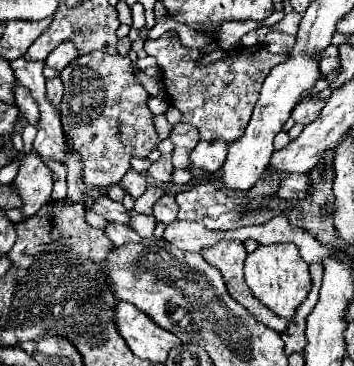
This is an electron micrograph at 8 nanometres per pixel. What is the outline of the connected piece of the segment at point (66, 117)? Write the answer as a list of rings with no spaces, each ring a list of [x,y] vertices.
[[[89,52],[89,54],[77,56],[69,66],[65,66],[59,78],[65,86],[65,94],[61,100],[61,122],[65,128],[65,134],[71,138],[73,148],[81,154],[81,162],[85,164],[83,180],[97,188],[105,188],[109,184],[121,182],[125,172],[131,168],[129,158],[131,156],[145,158],[159,142],[153,120],[151,120],[153,114],[147,108],[149,94],[143,90],[141,84],[135,82],[129,56],[123,58],[117,54]]]

